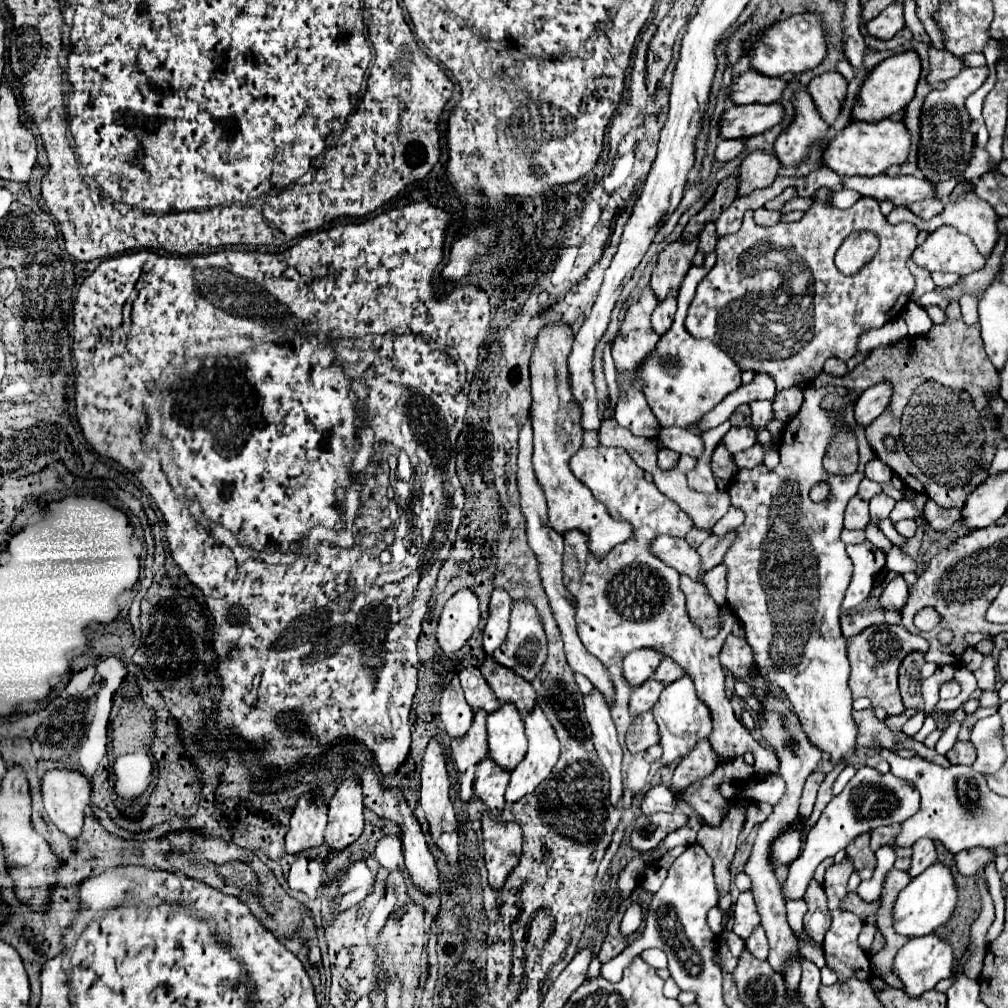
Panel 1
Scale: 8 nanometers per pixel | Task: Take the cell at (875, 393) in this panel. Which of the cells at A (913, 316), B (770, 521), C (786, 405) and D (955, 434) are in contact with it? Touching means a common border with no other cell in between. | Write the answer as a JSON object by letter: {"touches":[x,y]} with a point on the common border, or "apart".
{"A":"apart","B":{"touches":[855,417]},"C":"apart","D":{"touches":[890,398]}}

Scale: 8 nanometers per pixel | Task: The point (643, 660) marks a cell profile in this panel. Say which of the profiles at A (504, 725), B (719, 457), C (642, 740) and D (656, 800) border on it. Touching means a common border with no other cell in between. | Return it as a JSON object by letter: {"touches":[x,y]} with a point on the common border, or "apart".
{"A":"apart","B":"apart","C":"apart","D":"apart"}

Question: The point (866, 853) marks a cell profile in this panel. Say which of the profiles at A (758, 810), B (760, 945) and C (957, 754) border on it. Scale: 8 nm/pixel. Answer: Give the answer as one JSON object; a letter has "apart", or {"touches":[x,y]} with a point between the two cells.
{"A":"apart","B":"apart","C":"apart"}

